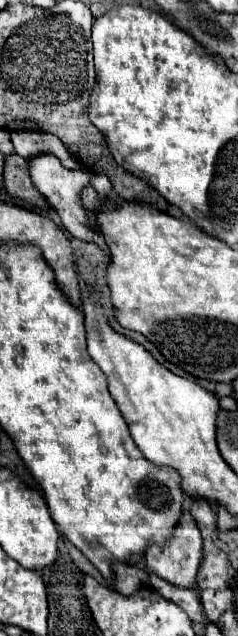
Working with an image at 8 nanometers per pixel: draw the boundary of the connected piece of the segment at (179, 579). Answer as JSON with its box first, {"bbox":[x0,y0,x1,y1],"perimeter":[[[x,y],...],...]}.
{"bbox":[145,514,203,588],"perimeter":[[[183,514],[181,522],[177,524],[175,528],[175,536],[165,542],[165,544],[151,544],[145,552],[145,562],[147,562],[147,570],[157,574],[159,578],[171,582],[173,586],[179,586],[179,588],[195,588],[197,584],[197,572],[199,572],[199,566],[201,566],[201,560],[203,560],[203,538],[201,538],[201,532],[197,528],[197,524],[193,522],[191,514]]]}

